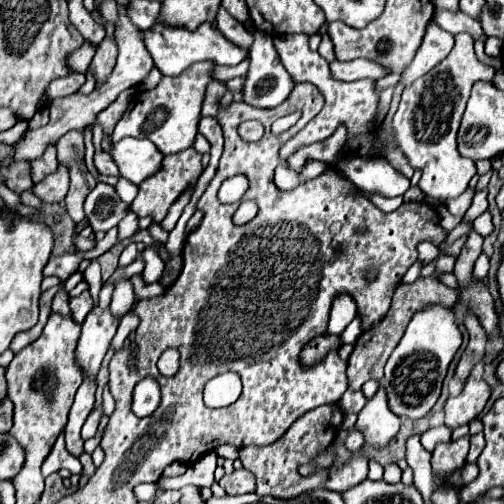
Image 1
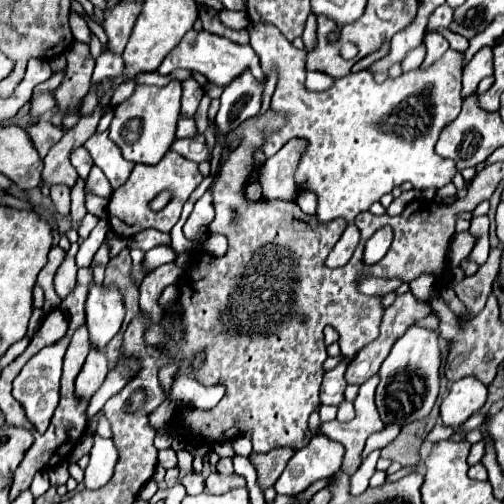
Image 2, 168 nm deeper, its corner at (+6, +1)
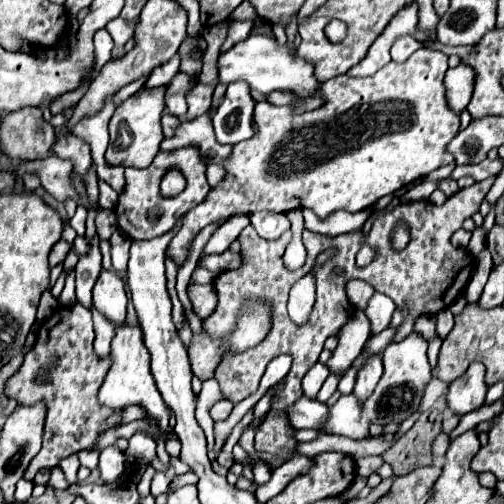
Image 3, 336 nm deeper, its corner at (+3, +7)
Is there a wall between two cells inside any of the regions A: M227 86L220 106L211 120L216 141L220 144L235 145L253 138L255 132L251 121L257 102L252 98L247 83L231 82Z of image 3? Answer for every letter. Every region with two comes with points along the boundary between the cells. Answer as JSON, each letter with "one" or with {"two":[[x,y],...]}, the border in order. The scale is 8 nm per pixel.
{"A":"one"}

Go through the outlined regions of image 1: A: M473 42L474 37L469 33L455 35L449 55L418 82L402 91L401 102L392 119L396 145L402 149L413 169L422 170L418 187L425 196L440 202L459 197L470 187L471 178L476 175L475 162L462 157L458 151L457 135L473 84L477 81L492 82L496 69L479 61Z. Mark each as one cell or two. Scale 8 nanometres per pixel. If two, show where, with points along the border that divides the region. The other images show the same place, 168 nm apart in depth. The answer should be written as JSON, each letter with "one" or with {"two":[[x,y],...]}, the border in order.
{"A":"one"}

